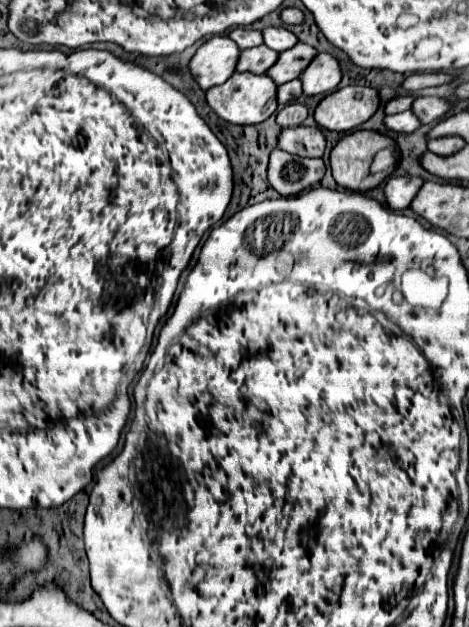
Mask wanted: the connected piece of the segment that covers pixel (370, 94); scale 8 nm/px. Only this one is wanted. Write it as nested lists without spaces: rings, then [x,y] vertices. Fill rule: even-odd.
[[[344,87],[328,93],[316,107],[314,119],[328,131],[350,131],[368,121],[380,105],[378,91],[370,87]]]

